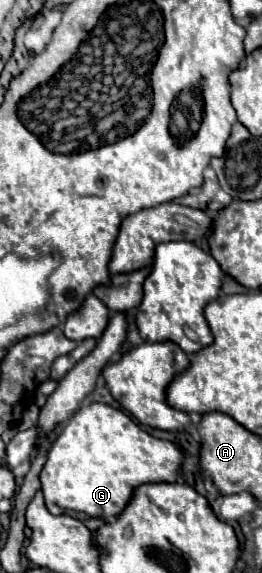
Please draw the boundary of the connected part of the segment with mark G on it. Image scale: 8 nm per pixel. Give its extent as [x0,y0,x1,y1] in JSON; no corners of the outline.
[40,403,184,517]

